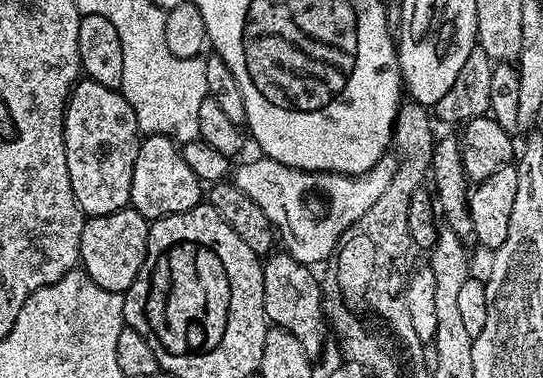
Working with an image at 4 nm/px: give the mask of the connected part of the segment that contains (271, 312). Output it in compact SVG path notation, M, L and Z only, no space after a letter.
M273 252L264 259L263 304L266 319L274 327L286 330L299 340L303 352L311 360L317 360L327 338L327 323L321 307L321 284L318 275L308 265L293 259L289 253Z

